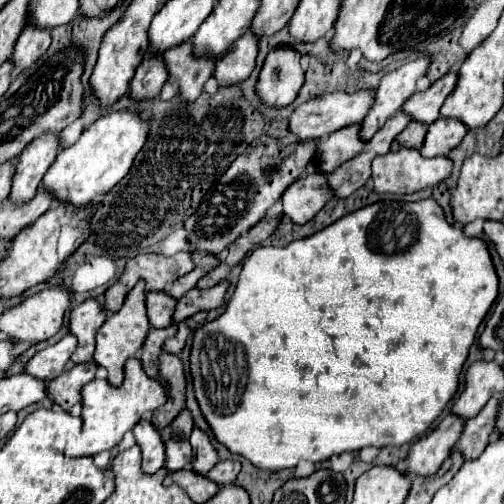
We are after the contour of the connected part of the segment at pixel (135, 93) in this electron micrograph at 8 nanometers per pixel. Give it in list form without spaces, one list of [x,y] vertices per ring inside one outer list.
[[[144,57],[142,65],[136,69],[132,79],[132,97],[146,99],[160,93],[162,85],[168,81],[168,69],[164,69],[162,57]]]

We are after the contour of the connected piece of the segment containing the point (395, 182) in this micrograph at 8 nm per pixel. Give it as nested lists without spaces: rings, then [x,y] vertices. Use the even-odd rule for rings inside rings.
[[[400,149],[380,155],[372,161],[372,191],[374,193],[414,193],[444,181],[452,171],[452,161],[446,157],[424,159],[416,149]]]

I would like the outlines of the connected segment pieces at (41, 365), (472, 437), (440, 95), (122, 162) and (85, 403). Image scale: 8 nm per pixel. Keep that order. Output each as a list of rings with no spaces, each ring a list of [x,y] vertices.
[[[66,335],[62,341],[58,341],[52,347],[46,347],[44,351],[36,353],[28,365],[24,367],[24,373],[40,379],[40,381],[50,381],[58,375],[62,375],[68,367],[70,355],[76,349],[76,337]]]
[[[492,397],[492,401],[488,401],[488,405],[476,417],[472,417],[472,421],[464,423],[460,441],[452,447],[452,451],[460,451],[464,461],[480,457],[480,453],[490,443],[496,413],[498,413],[498,397]]]
[[[448,73],[442,79],[434,81],[426,91],[422,93],[414,93],[402,107],[400,111],[410,115],[412,121],[418,123],[434,123],[440,117],[440,107],[444,103],[444,99],[452,93],[452,89],[456,87],[456,75]]]
[[[114,111],[96,119],[90,127],[82,131],[78,141],[62,149],[44,177],[44,187],[56,195],[60,203],[72,203],[76,207],[92,205],[96,195],[104,195],[112,185],[120,181],[132,167],[136,153],[144,147],[148,139],[150,123],[140,117],[140,113]]]
[[[128,359],[124,363],[124,383],[120,387],[110,387],[106,379],[94,379],[82,389],[82,433],[76,439],[76,445],[68,451],[70,457],[92,457],[102,451],[110,451],[118,445],[126,431],[130,431],[136,421],[156,411],[166,403],[166,389],[158,379],[150,379],[140,359]]]

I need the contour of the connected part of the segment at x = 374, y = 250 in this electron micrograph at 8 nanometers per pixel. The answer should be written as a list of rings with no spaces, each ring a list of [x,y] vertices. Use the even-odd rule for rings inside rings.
[[[434,199],[416,203],[378,201],[344,215],[336,223],[306,239],[292,241],[286,247],[258,247],[252,251],[252,255],[244,261],[236,291],[226,303],[224,313],[214,321],[204,323],[194,333],[190,351],[190,375],[196,401],[216,441],[222,443],[230,453],[248,459],[258,469],[280,471],[294,467],[300,459],[320,463],[346,451],[410,443],[426,433],[432,421],[444,411],[446,403],[454,397],[458,389],[458,375],[468,357],[468,349],[474,343],[478,325],[486,317],[496,295],[498,277],[486,243],[480,239],[464,237],[462,229],[450,227],[444,219],[444,211]],[[208,337],[214,337],[216,343],[210,349],[204,347]]]

